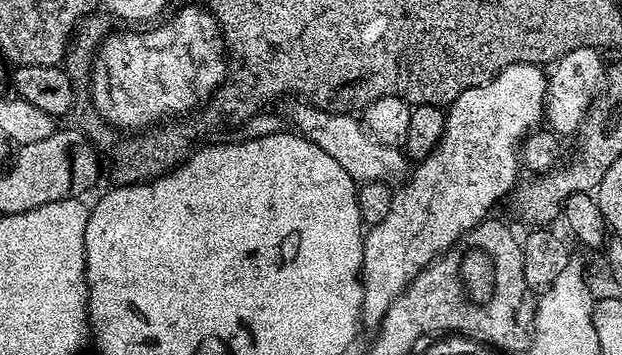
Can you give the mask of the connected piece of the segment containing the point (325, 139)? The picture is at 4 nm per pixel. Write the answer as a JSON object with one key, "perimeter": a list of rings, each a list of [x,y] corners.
{"perimeter":[[[298,96],[284,97],[281,103],[284,116],[295,125],[292,127],[313,144],[317,144],[317,148],[322,148],[328,156],[333,156],[333,160],[337,160],[337,164],[341,164],[341,168],[349,172],[349,176],[356,184],[364,182],[399,184],[408,177],[409,159],[406,153],[398,146],[381,144],[381,140],[374,138],[354,113],[334,114],[317,108]]]}

